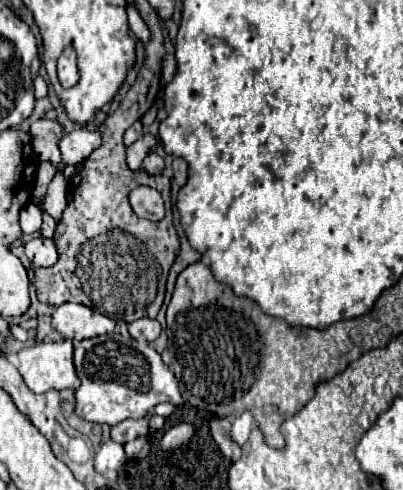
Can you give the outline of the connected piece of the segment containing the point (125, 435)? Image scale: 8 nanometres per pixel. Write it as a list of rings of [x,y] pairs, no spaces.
[[[126,419],[120,425],[112,427],[112,441],[116,443],[126,443],[136,439],[136,435],[146,435],[148,433],[148,419]]]

